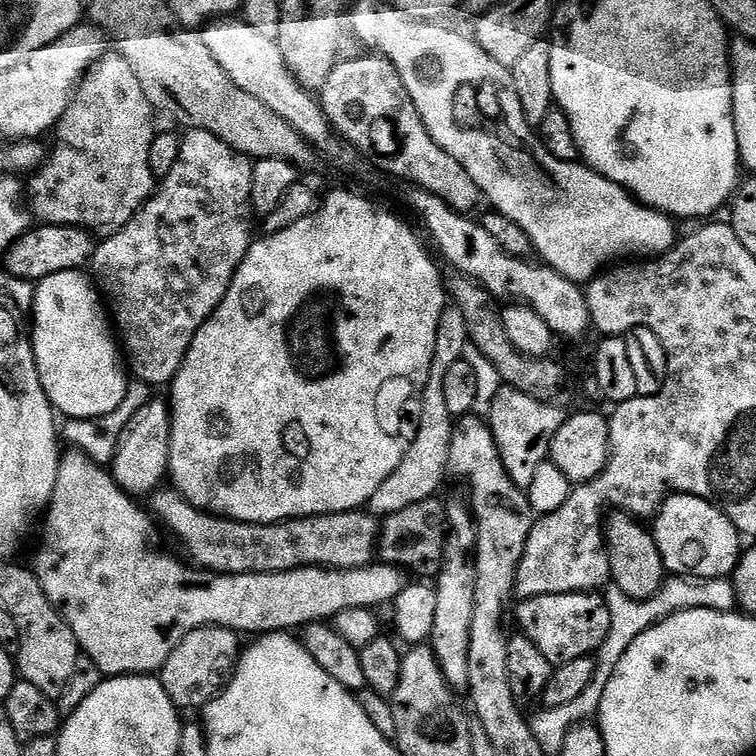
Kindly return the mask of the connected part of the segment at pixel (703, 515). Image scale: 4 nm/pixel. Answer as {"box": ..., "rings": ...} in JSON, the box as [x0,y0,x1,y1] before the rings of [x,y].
{"box":[651,495,742,582],"rings":[[[669,495],[659,512],[656,513],[654,523],[656,523],[656,528],[651,529],[651,534],[656,539],[665,573],[673,577],[687,578],[692,582],[723,580],[731,577],[742,551],[742,537],[736,531],[736,527],[716,509],[713,501],[703,500],[697,496]]]}

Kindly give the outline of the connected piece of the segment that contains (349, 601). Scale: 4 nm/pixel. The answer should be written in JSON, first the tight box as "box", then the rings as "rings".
{"box":[34,450,406,677],"rings":[[[68,450],[61,455],[60,469],[56,485],[52,491],[52,499],[48,501],[46,515],[43,517],[44,537],[40,540],[40,549],[36,552],[36,565],[34,571],[46,598],[52,603],[62,619],[70,626],[74,638],[80,644],[81,653],[93,661],[100,668],[105,677],[113,676],[143,676],[145,674],[159,673],[164,667],[166,658],[190,634],[199,628],[230,628],[237,634],[244,632],[256,632],[255,634],[271,634],[273,632],[287,633],[289,630],[303,629],[313,622],[328,622],[342,610],[351,608],[379,609],[380,605],[395,601],[396,595],[406,587],[405,573],[399,568],[393,568],[390,564],[383,562],[373,563],[367,568],[355,568],[354,570],[338,570],[337,568],[299,568],[288,570],[278,574],[246,574],[245,576],[221,576],[219,572],[205,572],[189,566],[183,559],[175,560],[164,552],[156,549],[157,525],[153,517],[147,511],[139,508],[137,501],[128,493],[123,492],[116,484],[116,479],[111,471],[103,464],[96,464],[84,451]]]}

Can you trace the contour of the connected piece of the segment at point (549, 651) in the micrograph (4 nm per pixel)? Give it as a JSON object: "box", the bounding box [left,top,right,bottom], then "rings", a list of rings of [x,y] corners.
{"box":[516,592,610,666],"rings":[[[571,592],[570,594],[554,594],[553,596],[535,596],[517,603],[516,620],[520,623],[519,631],[528,636],[530,642],[536,644],[554,666],[568,664],[583,656],[592,656],[600,647],[600,643],[608,636],[610,630],[610,610],[605,604],[605,597],[596,592]]]}

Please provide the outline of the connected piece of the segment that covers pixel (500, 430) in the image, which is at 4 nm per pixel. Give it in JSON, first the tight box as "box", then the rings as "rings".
{"box":[490,387,566,490],"rings":[[[501,387],[496,395],[496,403],[492,406],[490,427],[500,451],[500,461],[517,488],[527,490],[530,487],[538,466],[542,466],[549,459],[554,434],[558,434],[565,419],[566,412],[563,407],[543,404],[541,401],[529,399],[526,394],[514,388]]]}

